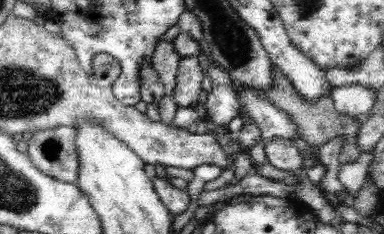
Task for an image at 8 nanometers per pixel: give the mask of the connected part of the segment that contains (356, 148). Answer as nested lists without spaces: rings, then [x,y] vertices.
[[[271,64],[271,73],[273,74],[273,83],[269,88],[267,86],[264,90],[266,99],[269,100],[275,107],[282,109],[295,123],[299,137],[303,141],[307,141],[309,145],[315,147],[325,147],[327,142],[335,138],[341,140],[341,153],[339,155],[339,162],[353,163],[359,159],[360,146],[359,146],[359,131],[360,123],[355,122],[353,116],[341,115],[336,110],[333,100],[329,94],[323,94],[316,102],[307,102],[305,98],[301,98],[301,94],[297,94],[295,86],[291,85],[285,74],[279,72],[277,66]]]

